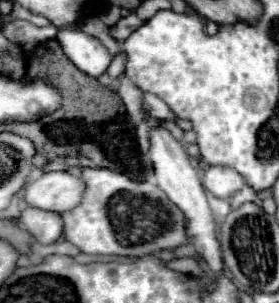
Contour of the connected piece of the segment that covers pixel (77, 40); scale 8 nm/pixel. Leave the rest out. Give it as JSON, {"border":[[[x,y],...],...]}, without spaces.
{"border":[[[59,30],[57,42],[65,56],[85,74],[99,78],[111,64],[113,54],[101,44],[99,38],[75,30]]]}

